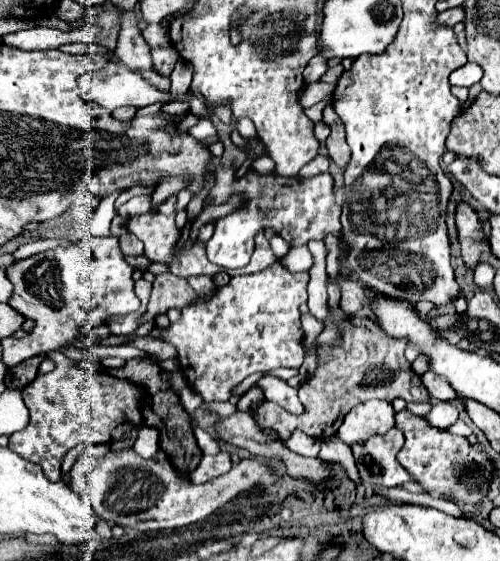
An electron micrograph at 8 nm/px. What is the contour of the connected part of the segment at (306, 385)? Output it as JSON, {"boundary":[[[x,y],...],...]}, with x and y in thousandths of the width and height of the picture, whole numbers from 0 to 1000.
{"boundary":[[[710,560],[698,563],[678,581],[682,606],[666,617],[642,613],[634,624],[634,660],[602,684],[602,717],[610,738],[586,742],[566,727],[538,727],[538,717],[526,717],[510,731],[518,759],[550,766],[566,784],[578,784],[582,770],[602,763],[626,781],[662,781],[674,774],[686,742],[702,724],[734,717],[742,709],[790,713],[806,709],[814,717],[858,717],[854,692],[842,681],[842,670],[826,663],[822,649],[810,638],[810,602],[774,599],[746,563]]]}

